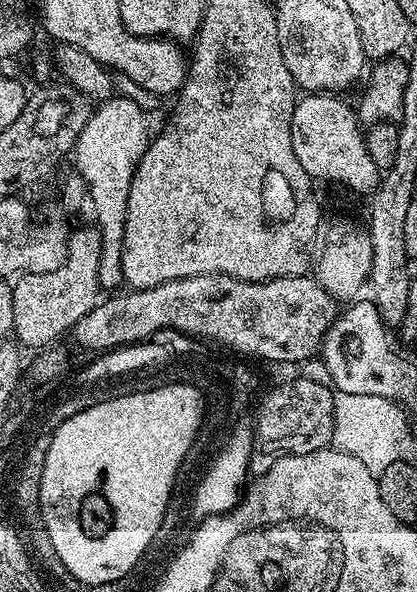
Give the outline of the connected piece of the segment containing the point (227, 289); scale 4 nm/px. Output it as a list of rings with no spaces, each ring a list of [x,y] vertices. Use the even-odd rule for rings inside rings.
[[[210,273],[205,276],[186,277],[185,279],[175,279],[169,283],[163,283],[157,287],[149,289],[136,289],[134,291],[120,292],[118,295],[111,295],[106,299],[100,300],[92,309],[87,312],[81,320],[75,324],[73,330],[73,338],[83,349],[97,349],[96,351],[108,351],[119,349],[127,345],[135,345],[139,342],[144,342],[148,338],[154,336],[155,333],[161,332],[163,329],[175,329],[179,333],[186,334],[192,339],[206,339],[211,341],[220,341],[223,345],[228,345],[235,353],[244,353],[244,358],[249,357],[264,357],[267,361],[307,361],[311,356],[320,352],[323,336],[327,334],[327,328],[335,322],[337,316],[336,302],[332,300],[330,294],[326,293],[322,286],[319,285],[316,278],[311,275],[301,277],[278,277],[272,281],[238,281],[229,276],[221,276],[220,273]]]

